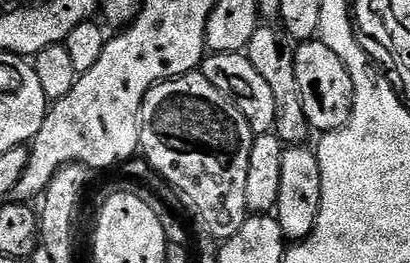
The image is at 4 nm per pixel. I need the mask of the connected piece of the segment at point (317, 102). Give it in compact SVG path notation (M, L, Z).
M316 38L300 43L295 50L295 69L297 70L297 86L301 90L301 106L305 106L305 118L311 123L312 129L316 133L332 132L345 122L349 122L353 102L355 101L355 91L353 90L353 78L349 78L349 70L329 46L325 46L322 39Z

